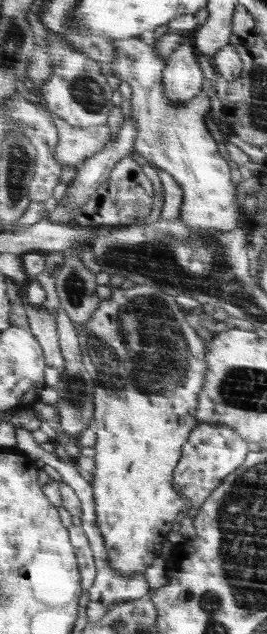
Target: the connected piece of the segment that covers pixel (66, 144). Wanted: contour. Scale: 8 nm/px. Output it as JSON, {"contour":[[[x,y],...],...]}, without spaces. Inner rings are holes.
{"contour":[[[54,115],[55,122],[61,132],[60,145],[58,146],[58,163],[77,168],[87,163],[93,155],[106,149],[106,145],[113,141],[110,123],[91,128],[76,127]]]}

